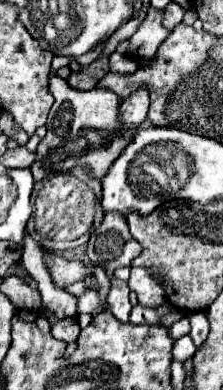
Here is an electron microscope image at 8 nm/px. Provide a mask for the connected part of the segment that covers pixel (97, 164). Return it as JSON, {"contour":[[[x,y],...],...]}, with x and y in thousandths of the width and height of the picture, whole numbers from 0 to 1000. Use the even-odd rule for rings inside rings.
{"contour":[[[265,195],[229,200],[229,231],[247,241],[247,267],[211,303],[211,344],[166,379],[166,415],[139,426],[148,456],[184,462],[211,446],[291,441],[345,421],[390,421],[417,436],[417,451],[462,456],[543,385],[596,359],[596,344],[570,338],[525,308],[525,241],[480,226],[417,226],[390,236],[327,231],[300,205]],[[534,338],[552,354],[534,354]]]}

